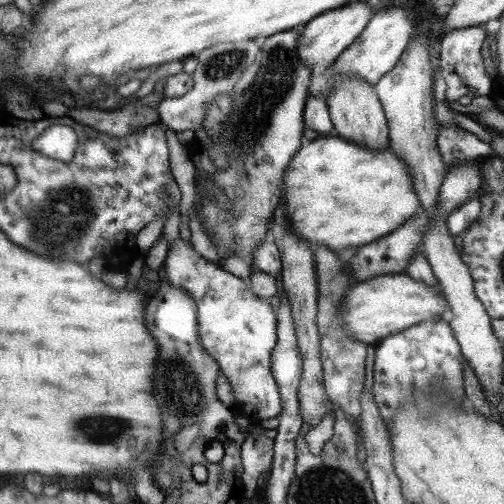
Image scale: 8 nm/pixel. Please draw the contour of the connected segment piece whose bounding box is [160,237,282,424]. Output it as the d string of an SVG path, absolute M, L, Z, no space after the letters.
M181 237L169 248L165 264L160 269L167 282L182 288L197 304L200 344L230 380L235 396L230 411L244 416L251 424L278 418L282 400L270 368L278 323L268 300L258 297L250 289L249 281L204 259L191 242L184 242Z

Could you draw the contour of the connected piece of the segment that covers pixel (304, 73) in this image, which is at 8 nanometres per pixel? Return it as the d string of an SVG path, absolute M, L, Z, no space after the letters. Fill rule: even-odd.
M299 29L277 32L268 36L261 48L261 66L256 81L246 91L236 92L228 100L230 108L229 116L223 120L223 130L216 138L210 136L210 148L203 148L203 152L210 156L217 174L208 174L200 169L198 172L206 174L207 180L218 190L224 190L224 194L230 198L232 207L230 212L213 205L208 201L208 195L202 195L202 224L210 228L210 241L214 243L221 259L229 256L241 256L251 264L256 248L267 239L268 224L271 223L273 212L281 200L280 185L285 173L286 166L300 149L303 133L305 131L304 109L308 99L308 89L312 78L312 68L302 62L298 56Z

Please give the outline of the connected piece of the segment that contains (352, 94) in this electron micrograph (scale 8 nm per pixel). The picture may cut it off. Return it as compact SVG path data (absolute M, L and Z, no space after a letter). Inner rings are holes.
M344 76L334 84L326 100L334 136L372 152L388 151L391 148L387 119L374 85L358 76Z

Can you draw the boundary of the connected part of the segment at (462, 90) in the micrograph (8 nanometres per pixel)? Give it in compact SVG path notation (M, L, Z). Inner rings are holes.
M470 26L470 28L450 30L443 35L440 42L440 70L446 80L445 100L448 104L460 100L462 96L470 95L474 98L490 95L492 92L494 77L486 73L484 58L480 51L482 44L486 42L486 32L484 26Z

